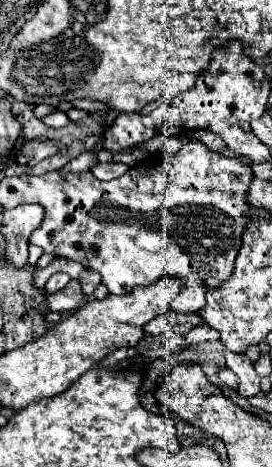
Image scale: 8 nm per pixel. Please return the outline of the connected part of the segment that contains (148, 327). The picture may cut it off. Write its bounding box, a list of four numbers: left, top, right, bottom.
[144,311,202,337]

